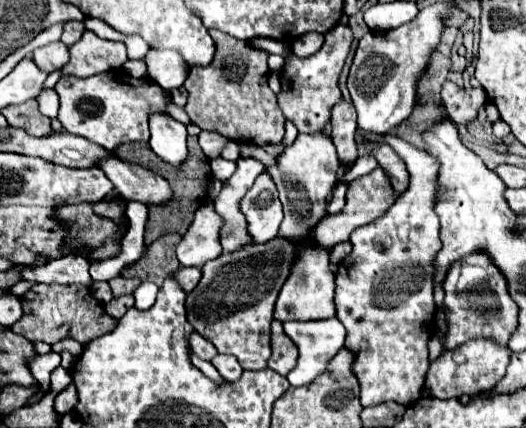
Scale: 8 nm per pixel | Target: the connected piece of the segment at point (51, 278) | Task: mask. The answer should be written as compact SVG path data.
M65 255L37 269L23 269L21 277L27 281L37 281L37 283L47 283L47 285L49 283L61 283L61 285L75 283L75 285L91 287L93 283L89 275L89 261L81 255Z

